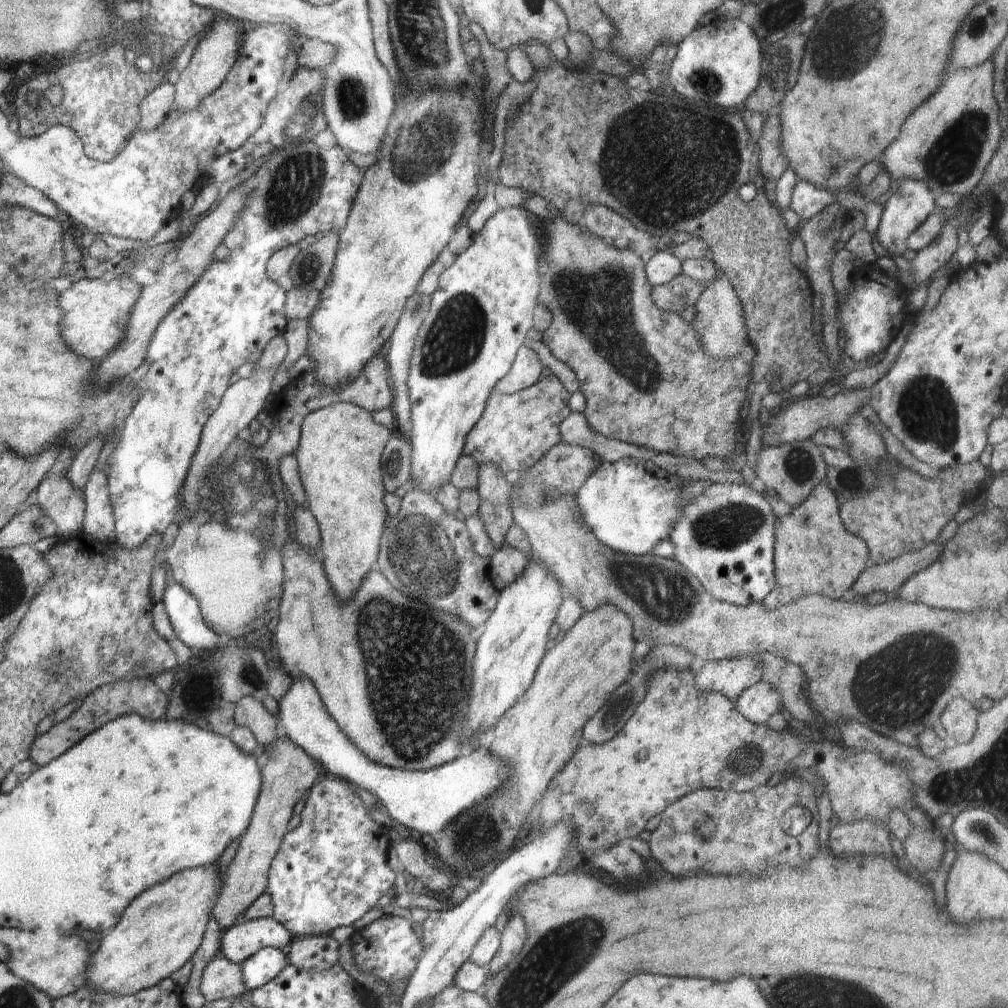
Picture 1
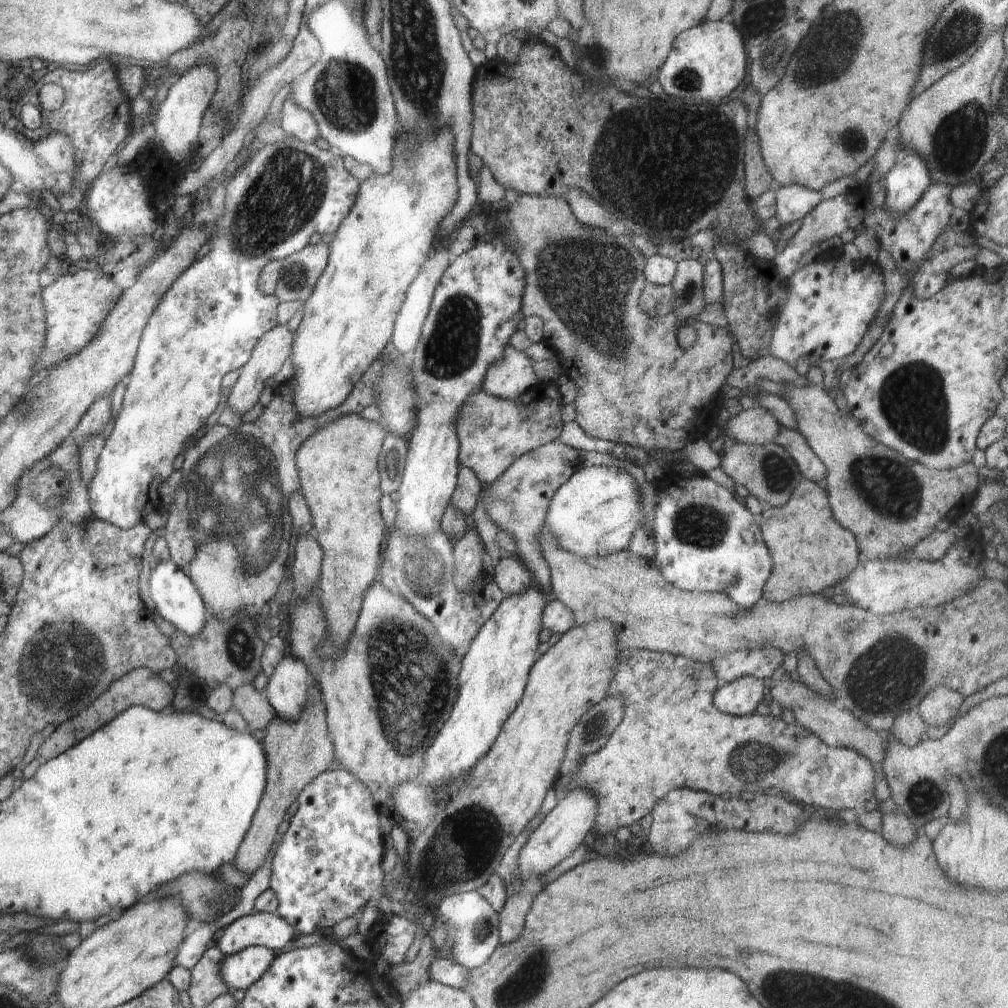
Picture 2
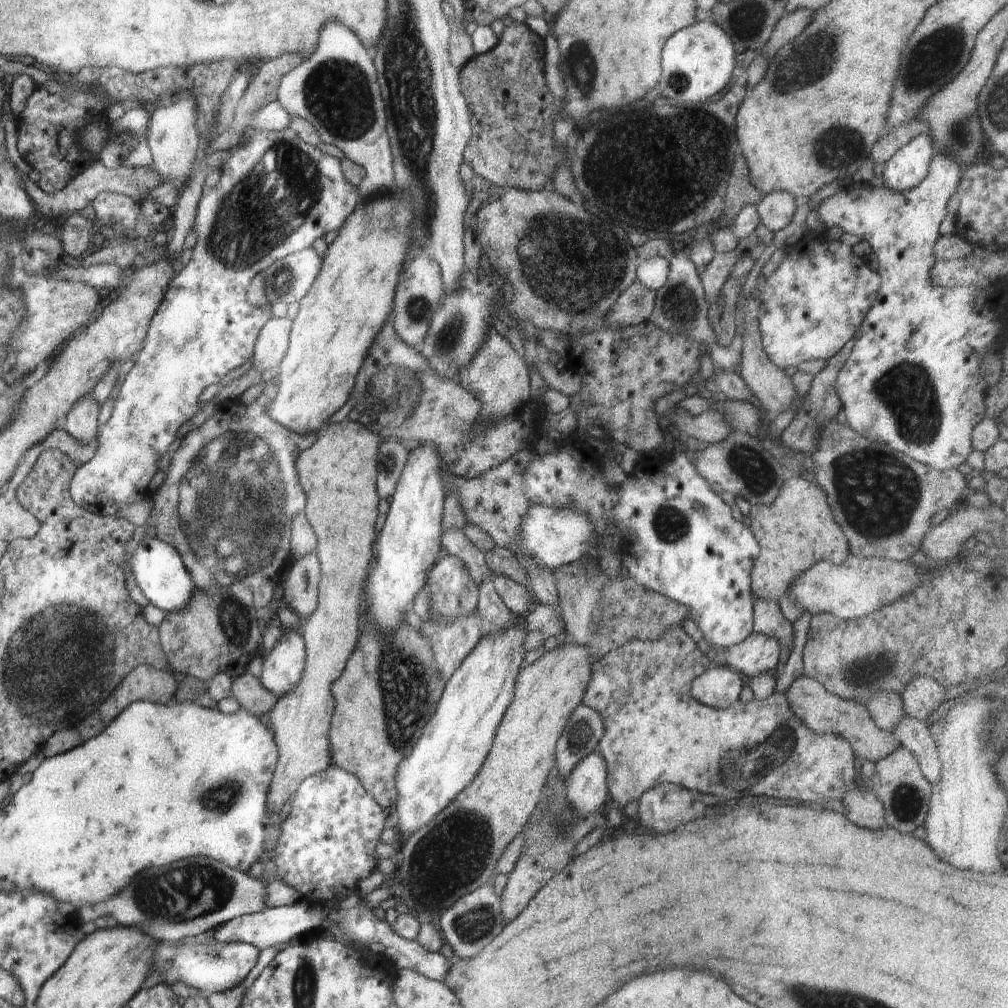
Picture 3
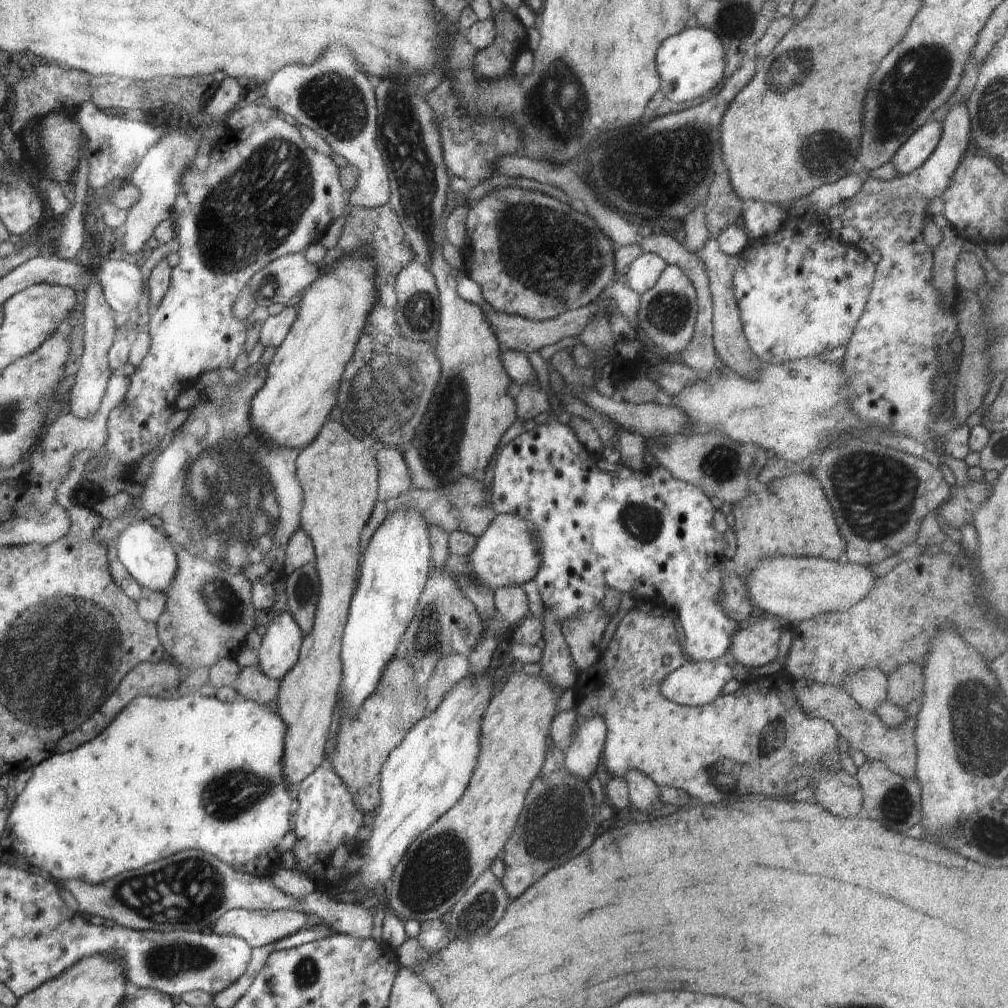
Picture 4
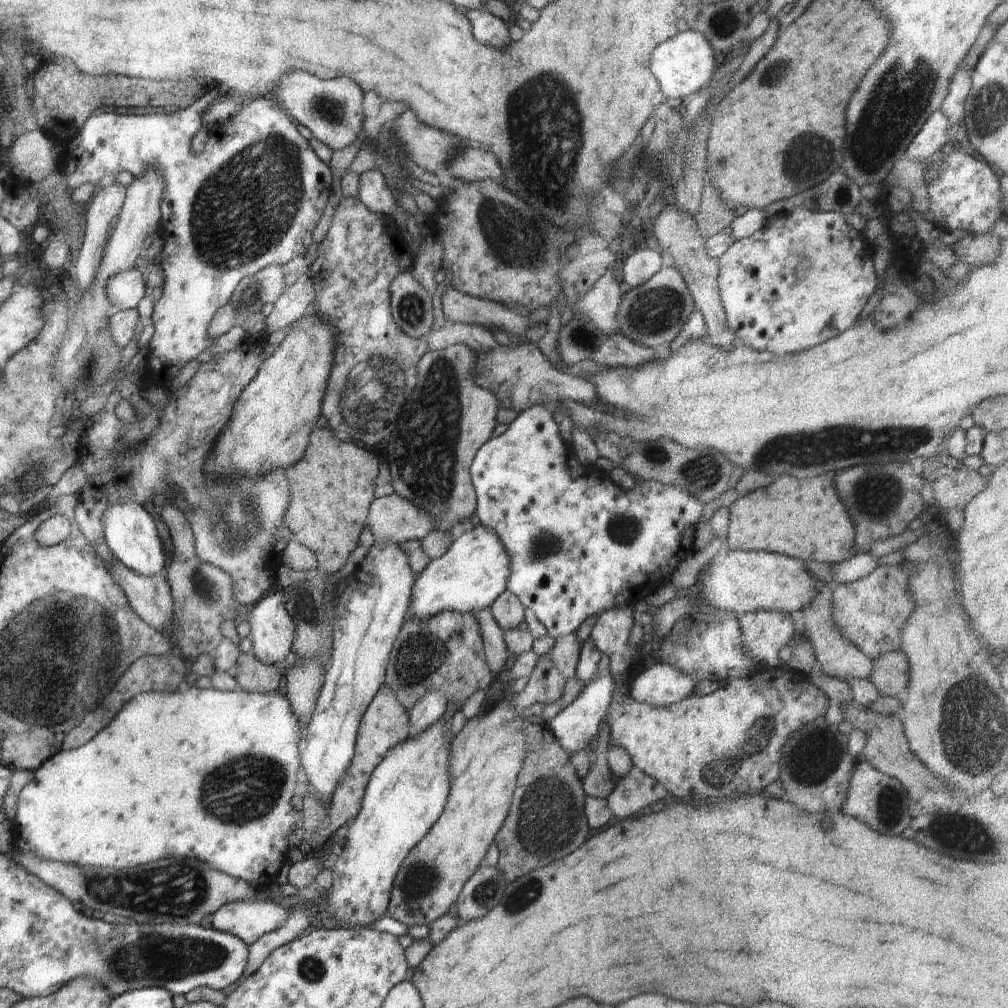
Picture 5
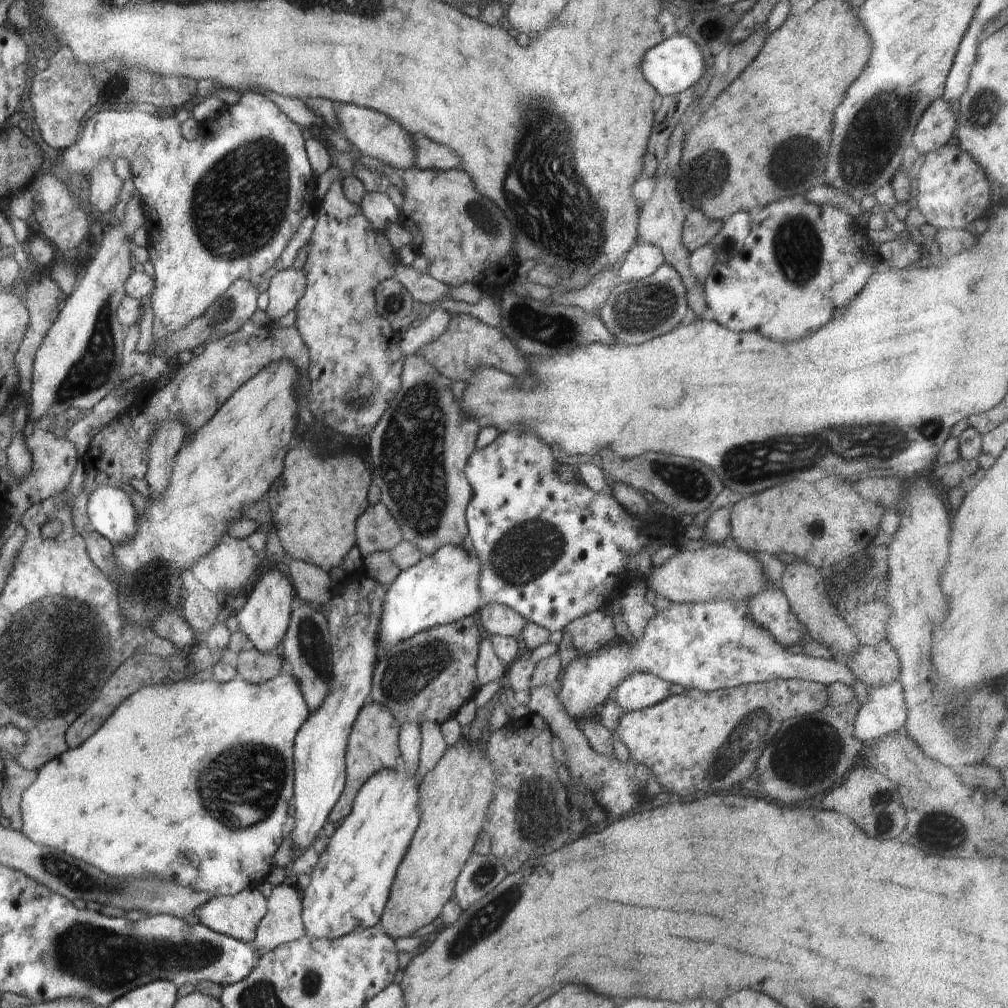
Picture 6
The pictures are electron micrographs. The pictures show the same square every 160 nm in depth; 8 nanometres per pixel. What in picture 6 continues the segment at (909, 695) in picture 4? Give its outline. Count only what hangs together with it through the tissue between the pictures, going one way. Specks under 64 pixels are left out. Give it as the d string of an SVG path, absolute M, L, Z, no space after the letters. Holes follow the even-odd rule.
M887 640L879 647L859 645L849 661L850 670L856 679L884 686L900 679L900 662L894 648Z

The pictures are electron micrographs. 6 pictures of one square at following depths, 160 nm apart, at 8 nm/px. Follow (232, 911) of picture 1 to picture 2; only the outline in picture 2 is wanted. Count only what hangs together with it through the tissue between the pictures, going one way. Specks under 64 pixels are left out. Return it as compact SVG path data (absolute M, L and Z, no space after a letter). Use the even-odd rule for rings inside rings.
M309 675L308 684L307 701L299 717L287 721L276 715L260 736L267 760L266 786L233 862L238 870L249 877L264 864L266 855L278 837L278 826L287 819L286 812L297 800L300 791L336 764L334 747L327 729L325 706L312 675Z

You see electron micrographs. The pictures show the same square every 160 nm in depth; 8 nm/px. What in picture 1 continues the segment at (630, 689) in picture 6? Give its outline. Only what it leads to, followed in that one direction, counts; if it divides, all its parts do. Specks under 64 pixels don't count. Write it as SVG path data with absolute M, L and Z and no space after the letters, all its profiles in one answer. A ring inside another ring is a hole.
M763 680L743 690L734 706L746 721L758 725L767 725L774 713L784 712L781 694Z

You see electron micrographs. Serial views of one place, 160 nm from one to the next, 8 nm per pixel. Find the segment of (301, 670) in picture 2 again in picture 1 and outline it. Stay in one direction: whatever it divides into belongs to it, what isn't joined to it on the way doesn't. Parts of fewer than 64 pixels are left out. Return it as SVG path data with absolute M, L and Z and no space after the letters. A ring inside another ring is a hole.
M310 680L293 682L278 703L280 732L315 759L324 773L342 778L374 795L404 830L414 828L424 834L436 834L466 810L490 799L507 780L509 770L505 769L505 762L495 758L484 746L432 770L400 770L373 761L339 729Z

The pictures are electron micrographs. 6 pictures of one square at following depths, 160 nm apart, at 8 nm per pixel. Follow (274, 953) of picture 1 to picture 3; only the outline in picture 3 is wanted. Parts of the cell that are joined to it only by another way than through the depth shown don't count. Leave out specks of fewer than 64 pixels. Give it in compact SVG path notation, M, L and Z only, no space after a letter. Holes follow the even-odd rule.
M168 942L155 944L155 970L162 982L176 981L193 986L198 992L210 994L240 985L258 960L259 948L248 943L215 943L176 946Z

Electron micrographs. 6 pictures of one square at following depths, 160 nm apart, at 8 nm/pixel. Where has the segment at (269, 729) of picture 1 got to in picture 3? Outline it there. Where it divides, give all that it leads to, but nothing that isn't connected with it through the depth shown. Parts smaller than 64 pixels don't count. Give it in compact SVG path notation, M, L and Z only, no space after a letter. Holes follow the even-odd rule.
M247 670L233 678L231 696L239 702L241 708L257 719L266 718L278 699L278 696L263 687L259 678Z

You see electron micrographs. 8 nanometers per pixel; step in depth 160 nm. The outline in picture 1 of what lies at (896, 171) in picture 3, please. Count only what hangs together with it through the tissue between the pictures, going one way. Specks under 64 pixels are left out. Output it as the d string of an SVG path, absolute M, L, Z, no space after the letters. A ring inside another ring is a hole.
M901 179L900 189L884 206L879 222L876 245L881 254L893 257L903 256L907 248L908 237L936 210L936 196L923 182L916 179Z

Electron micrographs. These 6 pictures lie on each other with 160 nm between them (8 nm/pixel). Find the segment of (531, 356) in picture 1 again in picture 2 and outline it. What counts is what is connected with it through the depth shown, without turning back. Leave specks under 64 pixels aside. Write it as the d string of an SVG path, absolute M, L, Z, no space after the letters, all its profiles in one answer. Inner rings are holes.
M506 345L503 358L486 373L481 390L501 399L517 399L538 384L531 358L520 349Z

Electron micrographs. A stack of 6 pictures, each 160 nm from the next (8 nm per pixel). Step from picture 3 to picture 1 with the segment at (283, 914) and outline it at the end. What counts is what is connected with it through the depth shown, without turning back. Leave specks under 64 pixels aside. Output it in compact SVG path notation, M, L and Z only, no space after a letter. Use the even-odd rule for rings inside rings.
M274 917L239 920L223 933L220 954L242 966L258 950L274 947L286 951L294 940L289 930Z

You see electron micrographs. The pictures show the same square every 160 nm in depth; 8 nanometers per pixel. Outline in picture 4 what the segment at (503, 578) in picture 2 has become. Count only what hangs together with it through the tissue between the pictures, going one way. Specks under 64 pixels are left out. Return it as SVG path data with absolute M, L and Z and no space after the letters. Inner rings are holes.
M521 587L502 588L493 592L495 608L506 626L520 624L530 615L529 603Z

